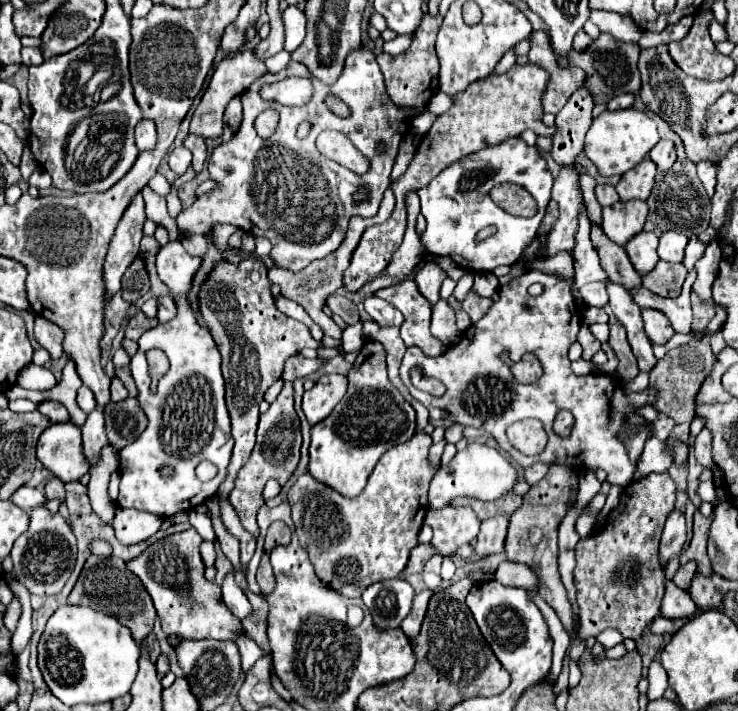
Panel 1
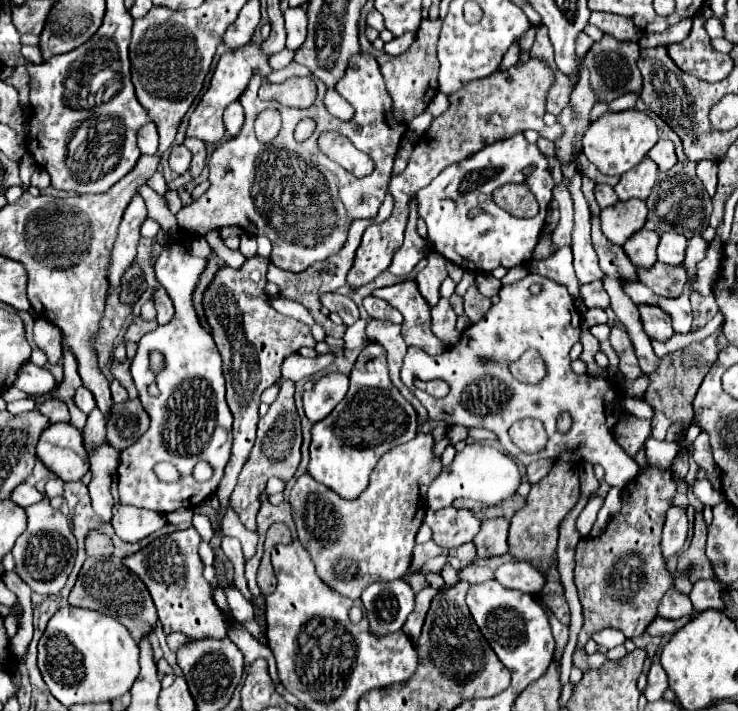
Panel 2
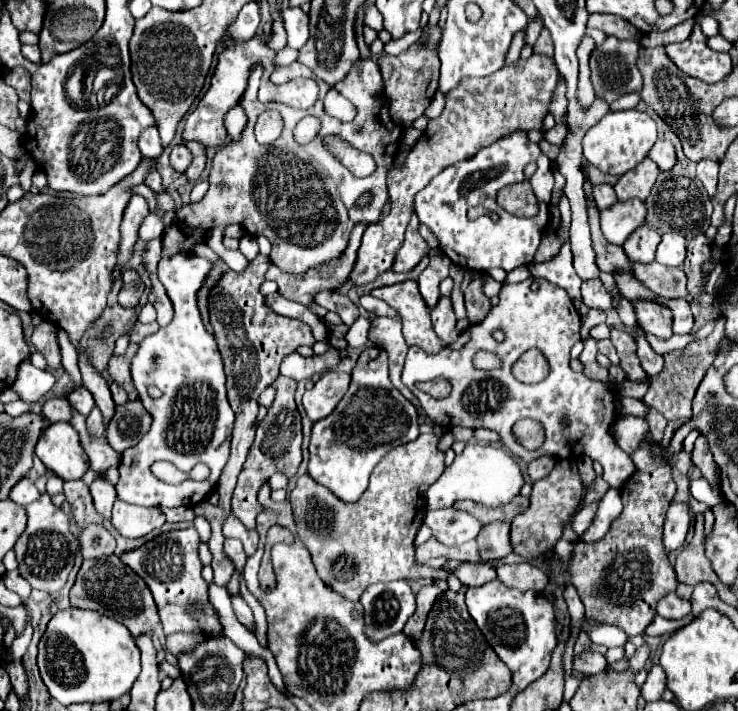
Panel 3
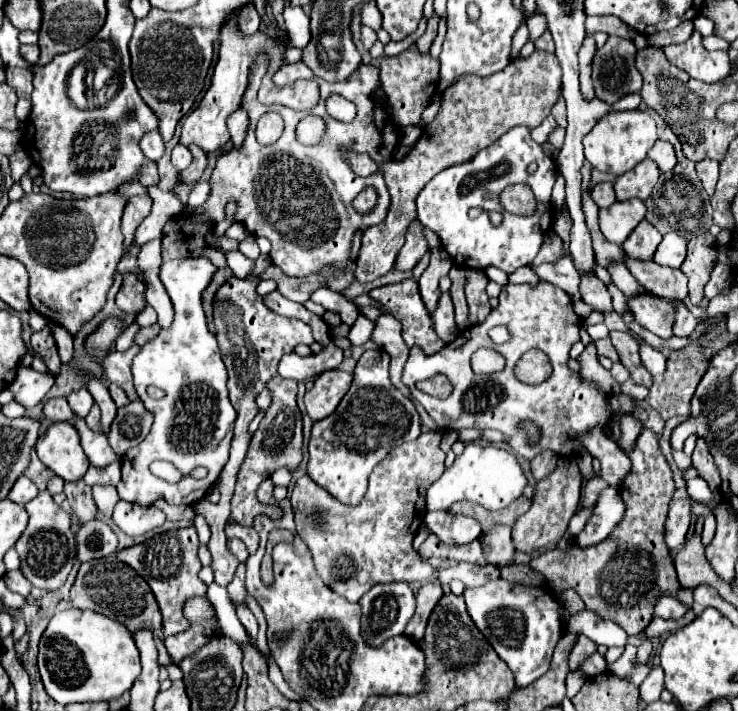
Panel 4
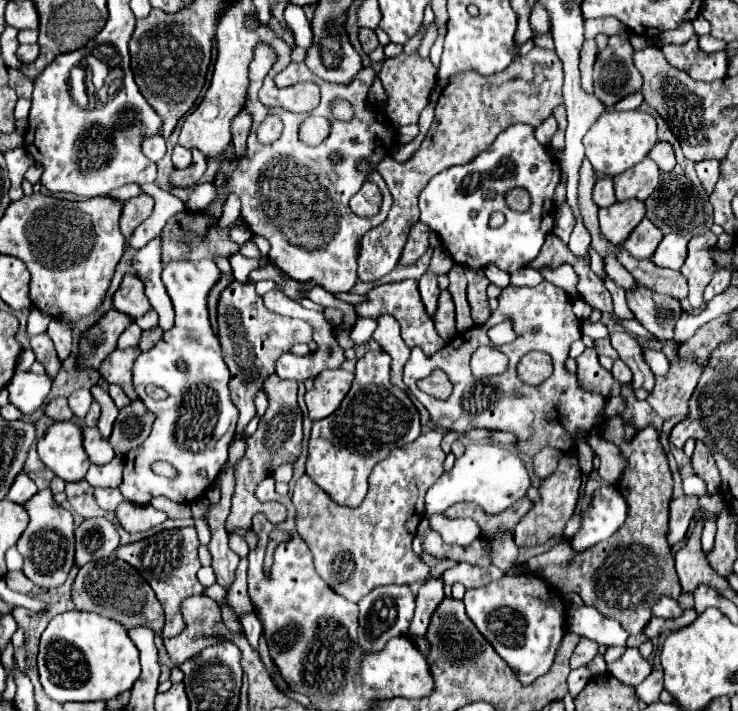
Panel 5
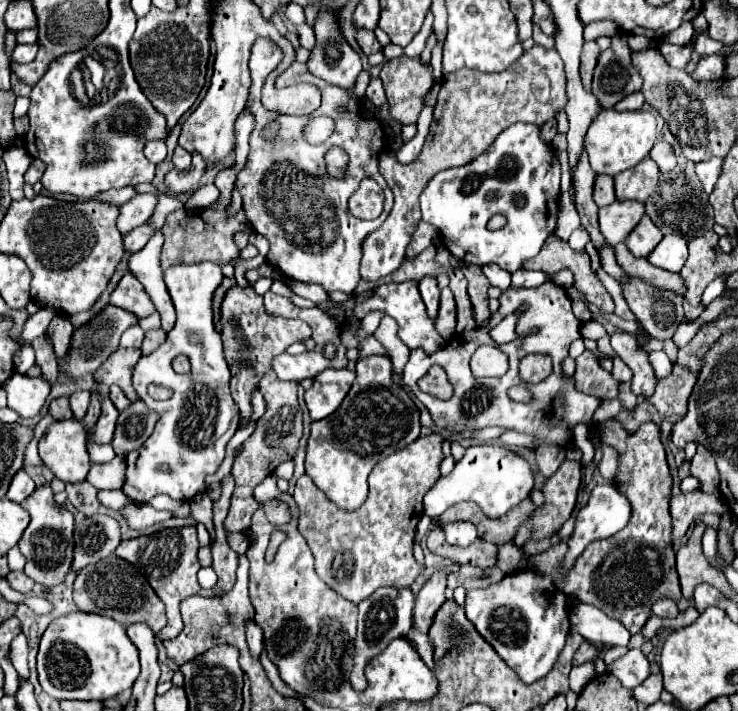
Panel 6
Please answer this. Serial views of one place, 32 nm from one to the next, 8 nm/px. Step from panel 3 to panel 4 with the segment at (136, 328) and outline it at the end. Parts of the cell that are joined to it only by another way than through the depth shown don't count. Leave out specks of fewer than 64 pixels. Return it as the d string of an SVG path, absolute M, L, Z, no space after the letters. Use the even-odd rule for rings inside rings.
M154 324L154 326L142 326L142 328L136 332L134 342L136 342L138 346L142 346L142 344L144 344L144 340L148 340L148 338L156 336L156 332L158 332L158 324Z

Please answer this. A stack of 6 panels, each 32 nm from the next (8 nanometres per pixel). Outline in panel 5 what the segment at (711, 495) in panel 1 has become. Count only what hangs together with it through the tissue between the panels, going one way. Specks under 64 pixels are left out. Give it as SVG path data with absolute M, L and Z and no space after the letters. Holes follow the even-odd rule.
M690 476L690 478L684 478L684 492L688 496L696 496L696 498L702 498L702 496L710 496L706 492L706 484L698 478L698 476Z

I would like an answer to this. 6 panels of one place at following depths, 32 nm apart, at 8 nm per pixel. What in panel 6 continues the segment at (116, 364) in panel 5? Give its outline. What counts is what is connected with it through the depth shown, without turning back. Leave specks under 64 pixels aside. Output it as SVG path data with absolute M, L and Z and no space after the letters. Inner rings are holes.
M118 348L96 372L96 380L106 386L120 386L122 392L134 402L138 400L134 388L132 388L132 368L142 352L138 348Z

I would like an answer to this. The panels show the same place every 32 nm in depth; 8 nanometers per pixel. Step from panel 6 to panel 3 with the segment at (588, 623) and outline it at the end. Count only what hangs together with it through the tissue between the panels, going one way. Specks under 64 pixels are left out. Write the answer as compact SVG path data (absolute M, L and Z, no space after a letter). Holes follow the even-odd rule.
M604 624L604 626L596 626L596 628L590 630L590 640L594 644L602 644L606 648L614 648L614 646L624 646L628 638L626 638L624 630Z

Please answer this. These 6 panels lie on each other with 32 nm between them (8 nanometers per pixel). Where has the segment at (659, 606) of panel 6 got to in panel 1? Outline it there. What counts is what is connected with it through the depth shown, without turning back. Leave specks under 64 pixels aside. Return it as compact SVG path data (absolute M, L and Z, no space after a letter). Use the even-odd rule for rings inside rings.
M668 580L660 612L666 618L690 618L698 612L698 606L694 604L694 600L686 590L678 588L674 580Z

